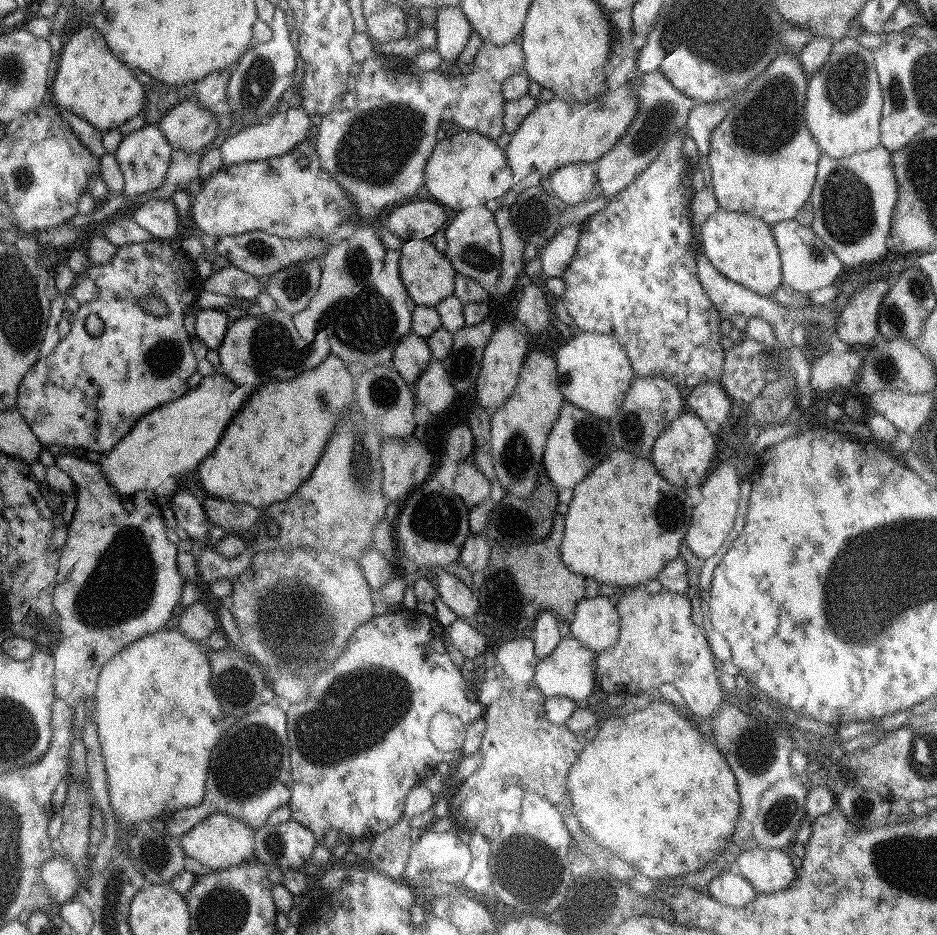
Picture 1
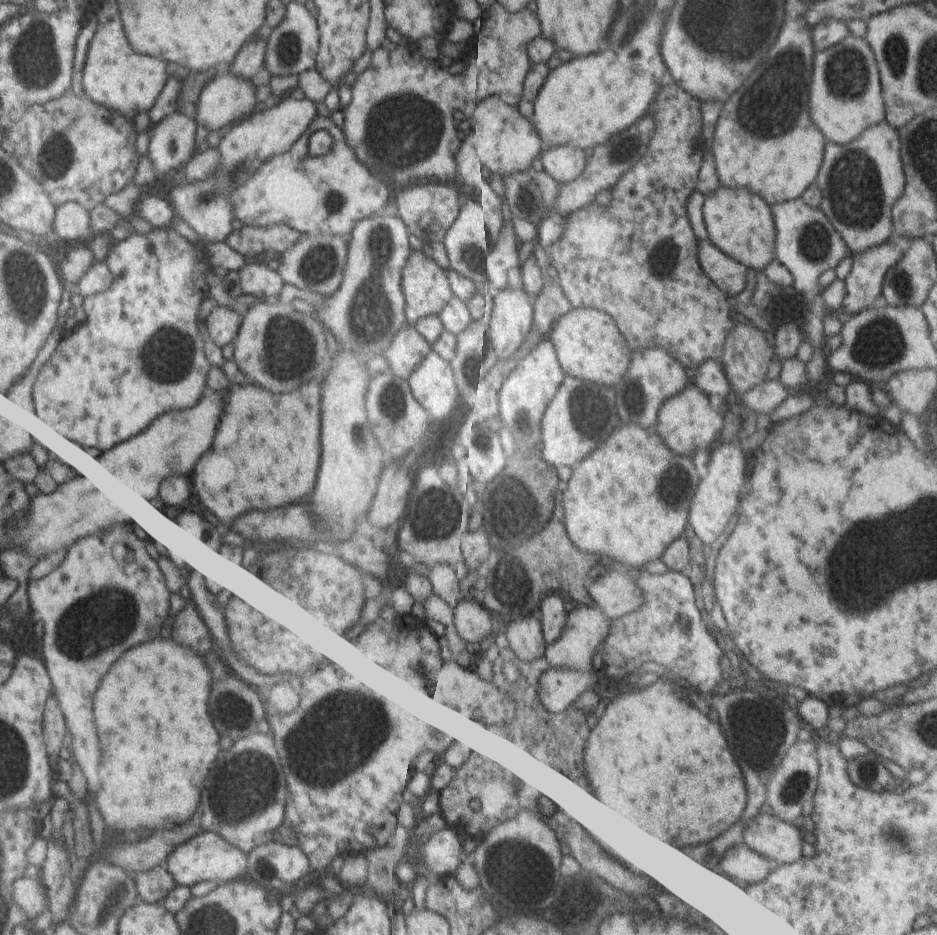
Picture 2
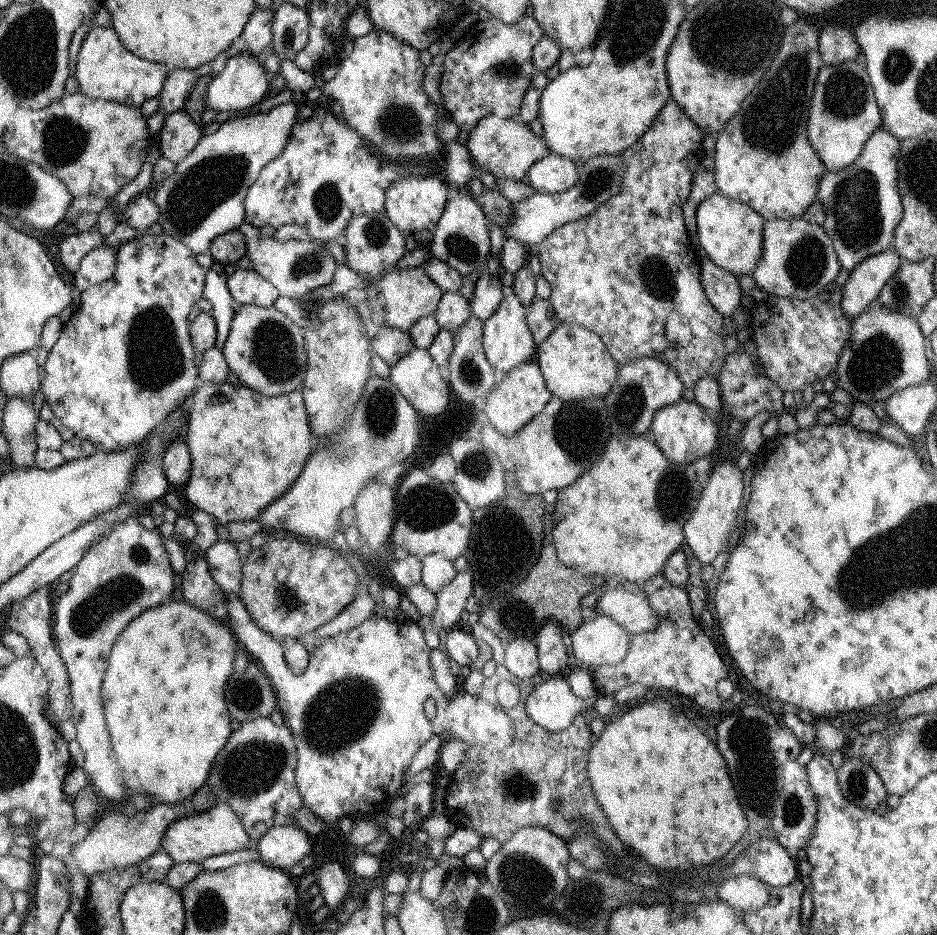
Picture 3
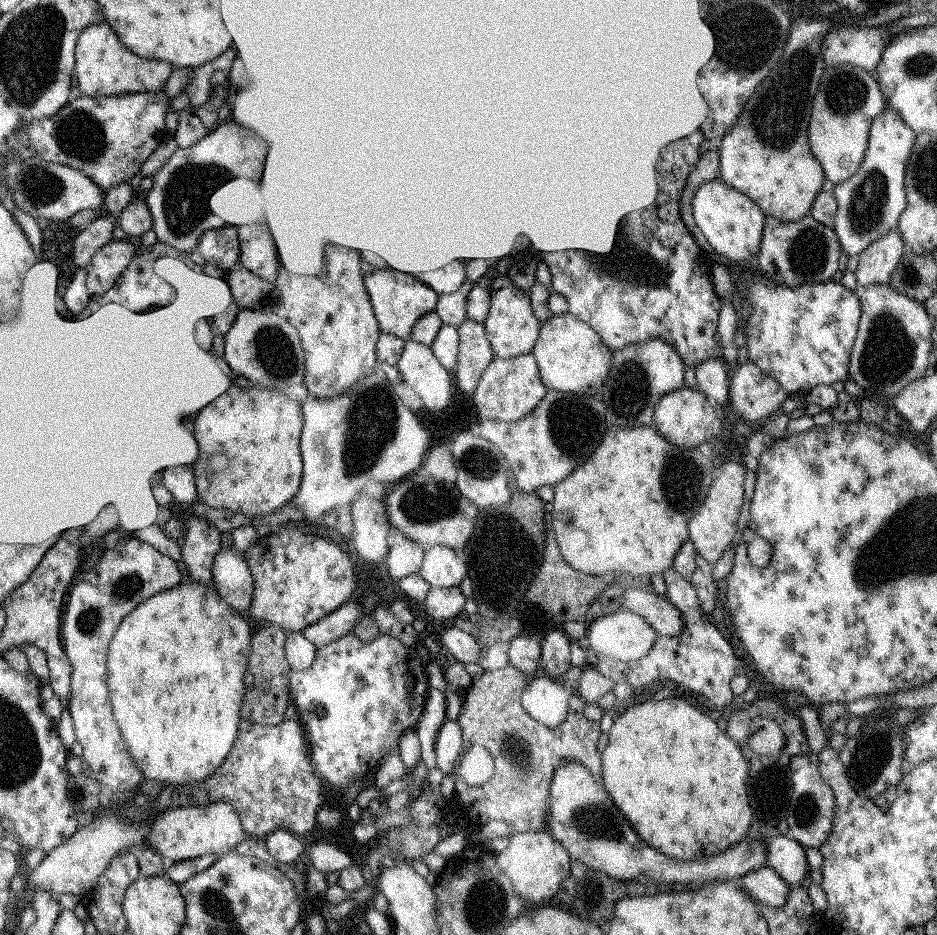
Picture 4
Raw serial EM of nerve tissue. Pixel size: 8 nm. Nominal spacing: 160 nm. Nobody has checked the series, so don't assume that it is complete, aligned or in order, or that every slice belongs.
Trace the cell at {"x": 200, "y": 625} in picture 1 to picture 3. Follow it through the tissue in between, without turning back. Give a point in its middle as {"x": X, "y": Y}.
{"x": 199, "y": 588}

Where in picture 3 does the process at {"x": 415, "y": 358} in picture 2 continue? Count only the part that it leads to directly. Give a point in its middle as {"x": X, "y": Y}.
{"x": 390, "y": 344}

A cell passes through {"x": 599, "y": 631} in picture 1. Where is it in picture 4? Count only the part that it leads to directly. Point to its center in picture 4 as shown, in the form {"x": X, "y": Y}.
{"x": 666, "y": 618}

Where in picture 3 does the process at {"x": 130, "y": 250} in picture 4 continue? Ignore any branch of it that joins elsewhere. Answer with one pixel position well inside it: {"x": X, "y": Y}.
{"x": 98, "y": 266}

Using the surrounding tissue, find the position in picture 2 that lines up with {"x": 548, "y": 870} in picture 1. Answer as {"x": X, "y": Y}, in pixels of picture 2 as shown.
{"x": 534, "y": 873}

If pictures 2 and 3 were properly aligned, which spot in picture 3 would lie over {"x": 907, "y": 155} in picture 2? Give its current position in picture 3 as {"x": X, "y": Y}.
{"x": 900, "y": 177}

